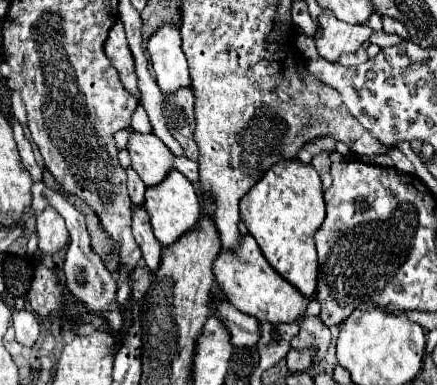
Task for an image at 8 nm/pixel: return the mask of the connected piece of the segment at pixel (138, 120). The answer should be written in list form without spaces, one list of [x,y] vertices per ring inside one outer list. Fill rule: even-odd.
[[[139,107],[135,109],[135,113],[133,113],[133,123],[131,123],[131,127],[135,129],[135,131],[139,131],[139,133],[151,133],[151,123],[149,123],[149,117],[147,117],[147,113],[145,113],[145,109]]]

